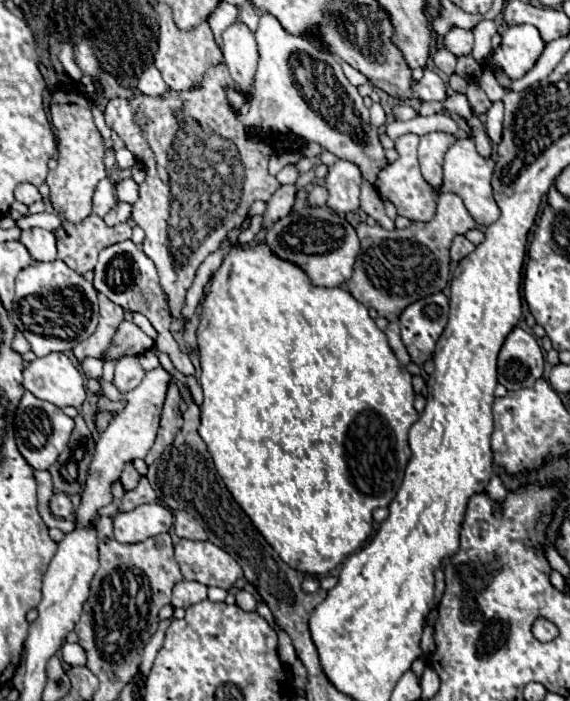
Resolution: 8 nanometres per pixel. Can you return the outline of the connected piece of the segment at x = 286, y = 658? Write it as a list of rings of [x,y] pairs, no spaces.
[[[282,629],[278,631],[278,657],[282,659],[284,667],[290,667],[296,661],[296,651],[292,647],[292,641]]]

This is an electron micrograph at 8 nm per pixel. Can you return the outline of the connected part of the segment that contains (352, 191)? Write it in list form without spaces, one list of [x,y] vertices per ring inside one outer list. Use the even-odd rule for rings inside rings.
[[[336,161],[328,175],[324,177],[324,187],[328,191],[326,207],[336,213],[350,213],[360,207],[360,185],[362,185],[360,169],[350,161]]]

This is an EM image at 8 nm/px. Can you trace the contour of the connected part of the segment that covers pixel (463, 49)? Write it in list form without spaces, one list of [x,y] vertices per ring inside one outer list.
[[[452,27],[452,29],[444,35],[444,49],[448,49],[450,53],[454,53],[456,57],[462,57],[462,55],[471,53],[473,41],[474,37],[471,30]]]

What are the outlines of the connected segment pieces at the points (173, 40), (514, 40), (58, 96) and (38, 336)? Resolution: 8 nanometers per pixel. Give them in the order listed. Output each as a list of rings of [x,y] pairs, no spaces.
[[[158,3],[154,9],[158,13],[158,23],[160,23],[160,39],[158,39],[158,51],[154,55],[154,65],[158,67],[158,71],[162,73],[162,79],[168,83],[170,89],[188,91],[192,87],[198,87],[204,73],[210,67],[222,63],[222,51],[214,43],[208,21],[200,23],[192,31],[180,31],[172,21],[170,7],[166,7],[164,3]]]
[[[514,25],[502,35],[502,45],[492,51],[492,57],[486,61],[486,65],[488,69],[502,67],[510,79],[520,79],[534,67],[542,51],[544,41],[536,27]]]
[[[64,89],[52,93],[50,113],[58,139],[58,167],[50,171],[46,179],[50,187],[50,201],[60,217],[78,223],[92,213],[92,193],[96,185],[106,177],[102,163],[104,161],[102,135],[94,125],[90,101],[80,93],[68,93]]]
[[[60,259],[28,265],[16,275],[16,297],[10,319],[28,339],[36,357],[44,357],[52,351],[72,351],[78,343],[88,339],[98,325],[96,289]]]

